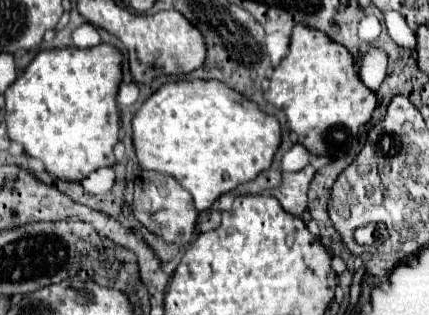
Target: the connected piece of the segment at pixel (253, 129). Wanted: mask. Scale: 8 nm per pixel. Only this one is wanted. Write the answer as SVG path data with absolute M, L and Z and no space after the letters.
M180 80L168 82L156 90L132 118L132 142L140 170L152 170L172 176L184 190L190 192L198 212L208 210L216 198L256 178L272 162L280 146L280 124L274 116L264 114L258 106L246 100L236 90L218 80Z

